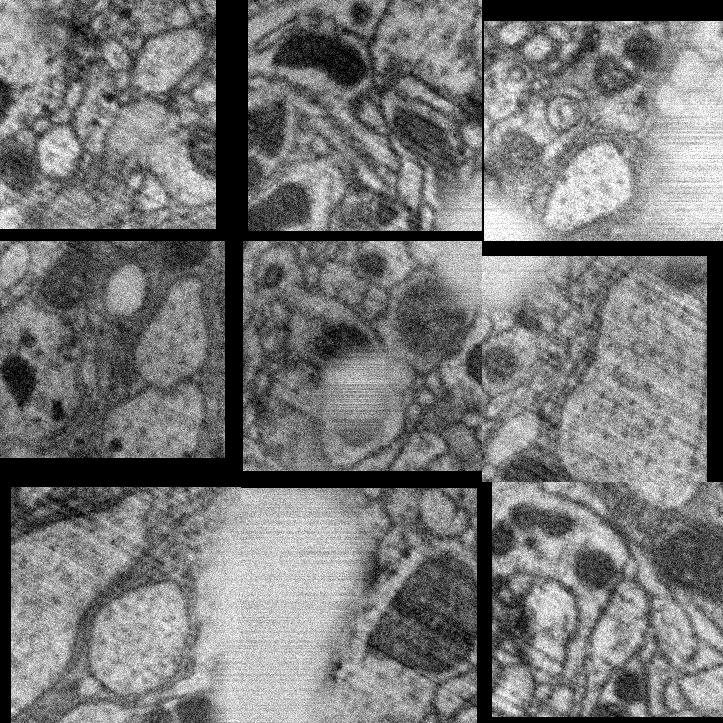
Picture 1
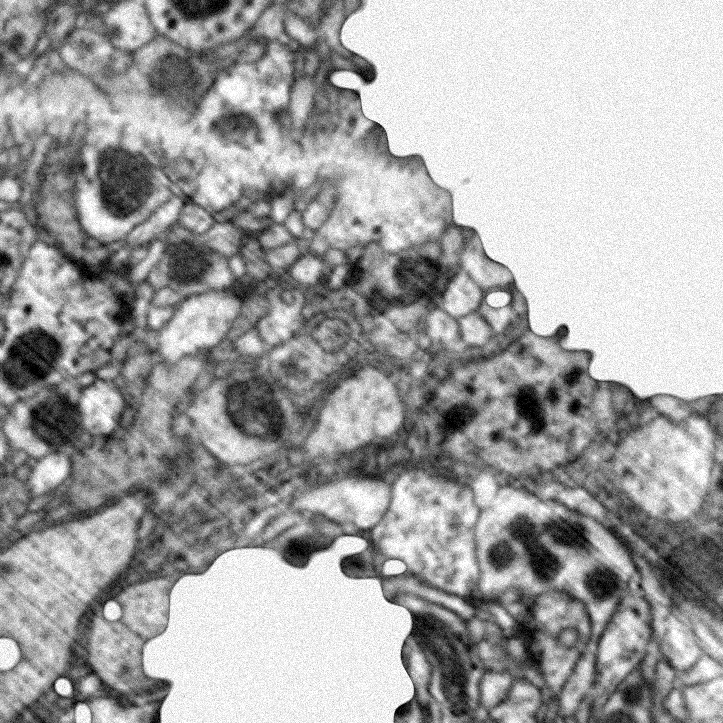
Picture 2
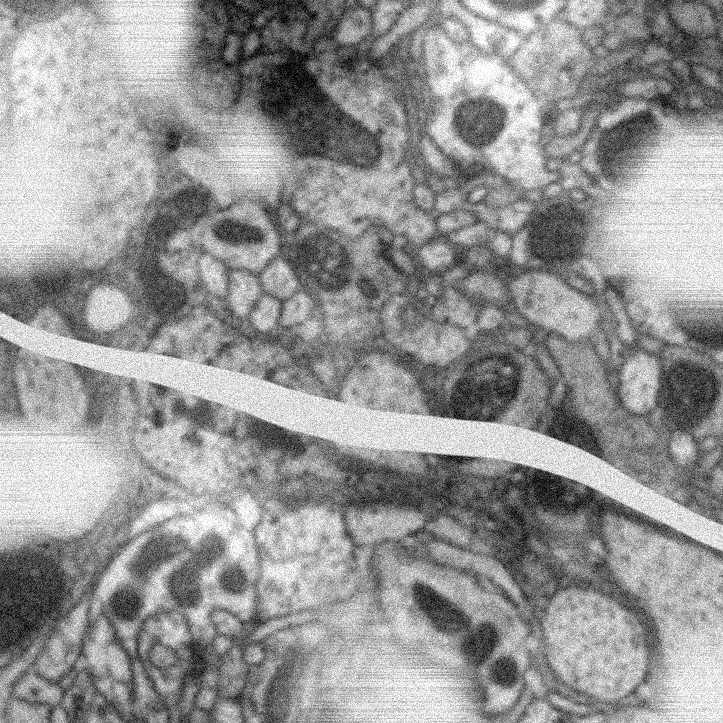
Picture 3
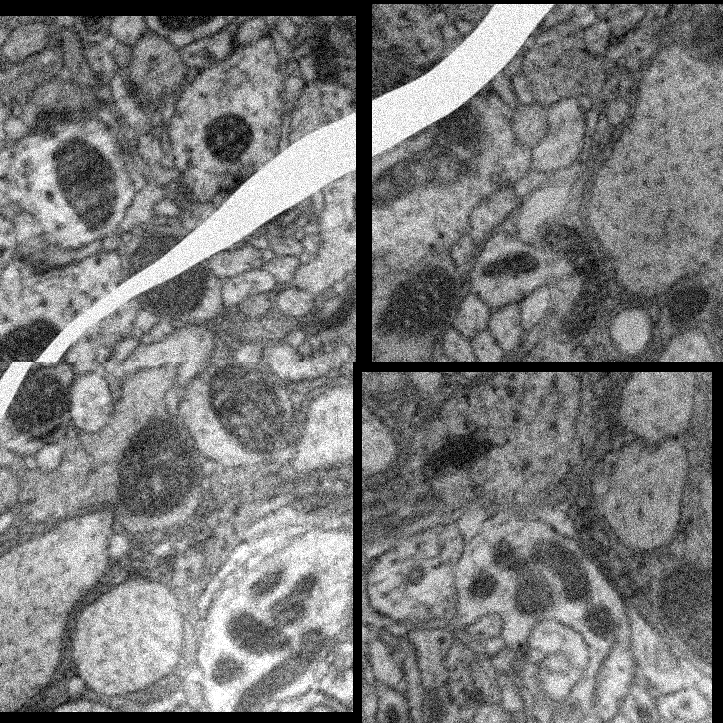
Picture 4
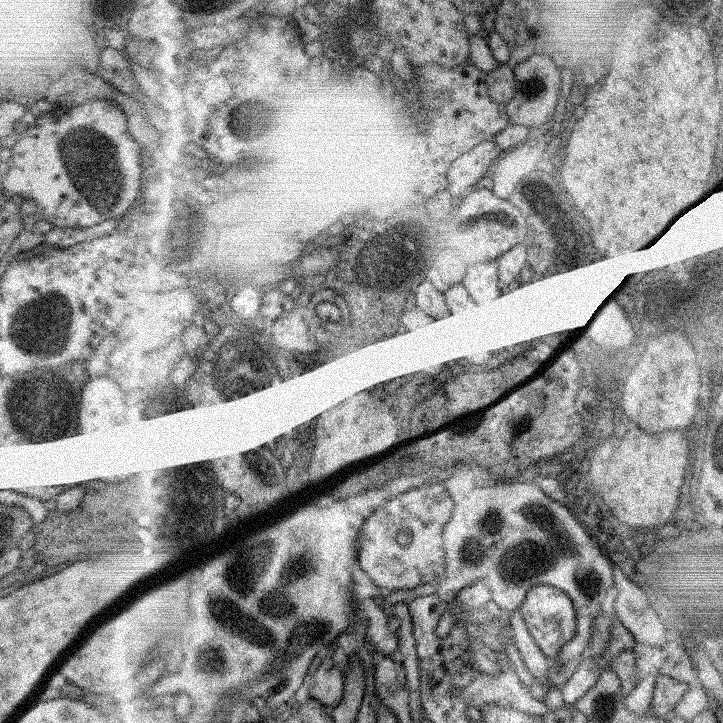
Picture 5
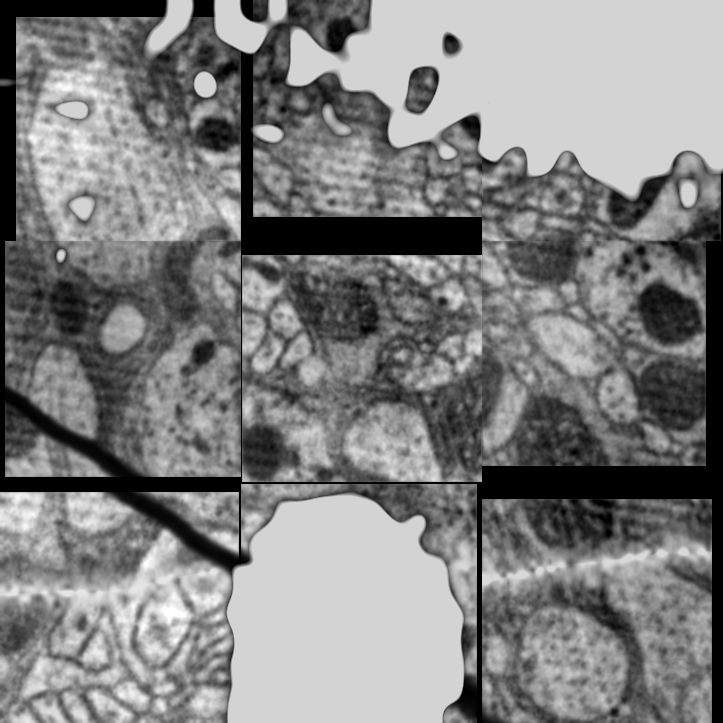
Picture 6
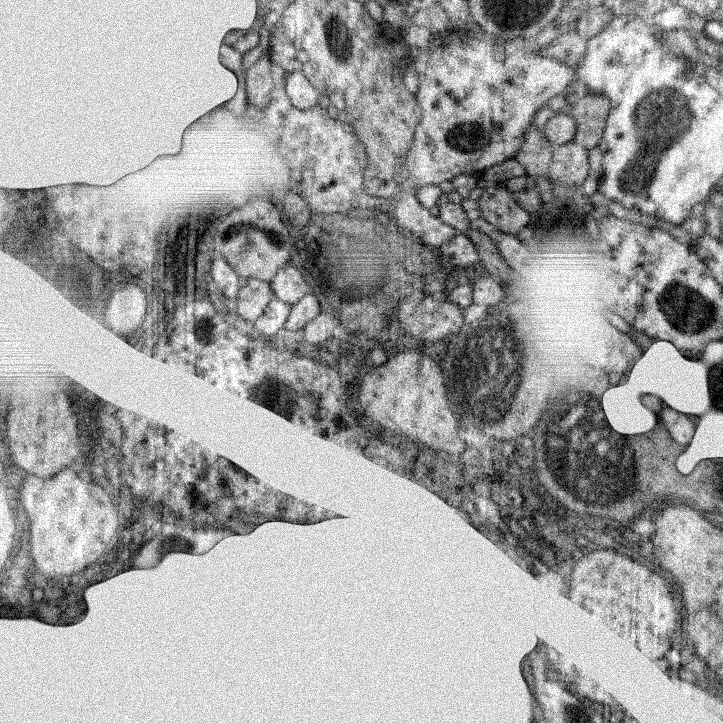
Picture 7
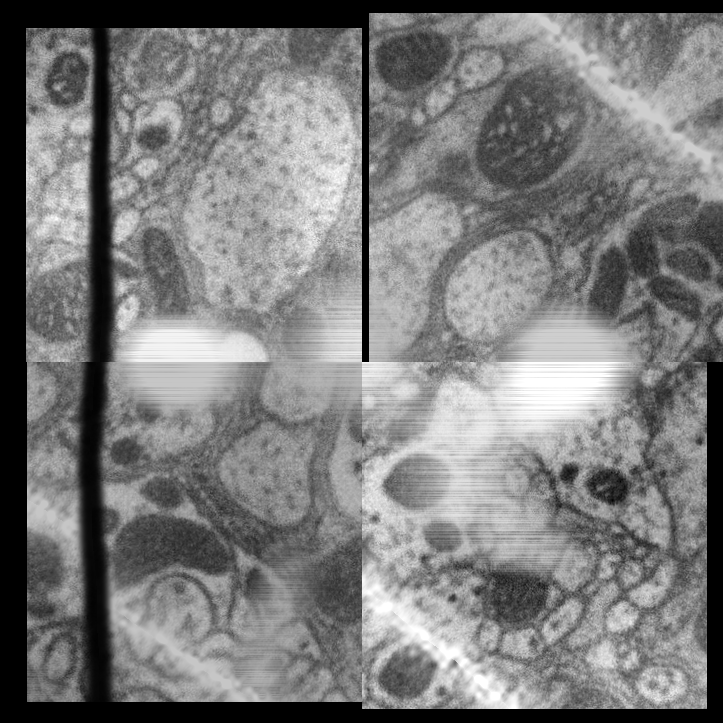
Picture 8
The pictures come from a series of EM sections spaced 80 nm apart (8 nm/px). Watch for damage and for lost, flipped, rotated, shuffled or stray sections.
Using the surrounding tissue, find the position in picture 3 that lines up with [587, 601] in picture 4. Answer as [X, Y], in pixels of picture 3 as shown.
[132, 593]

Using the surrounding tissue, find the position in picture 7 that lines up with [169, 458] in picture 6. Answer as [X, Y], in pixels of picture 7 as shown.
[148, 472]

